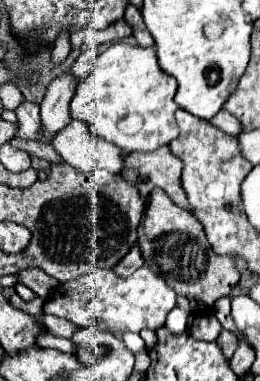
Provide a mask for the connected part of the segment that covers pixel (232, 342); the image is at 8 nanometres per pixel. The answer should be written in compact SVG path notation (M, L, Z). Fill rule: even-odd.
M223 329L216 343L220 346L227 360L230 360L238 347L238 338L234 333Z

